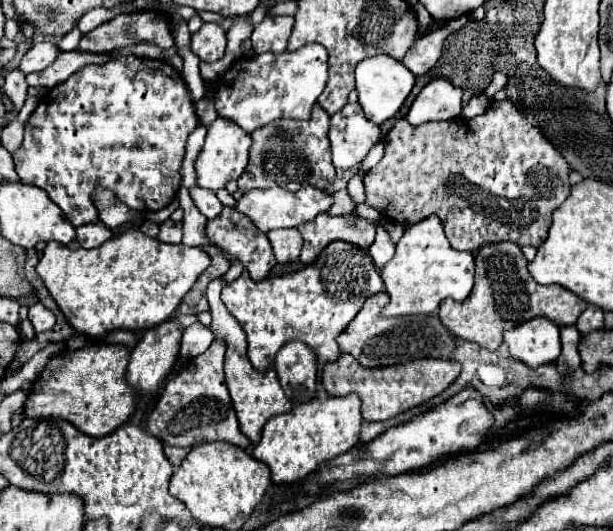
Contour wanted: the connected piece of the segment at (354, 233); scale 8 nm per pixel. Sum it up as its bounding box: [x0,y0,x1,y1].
[298,212,376,264]

